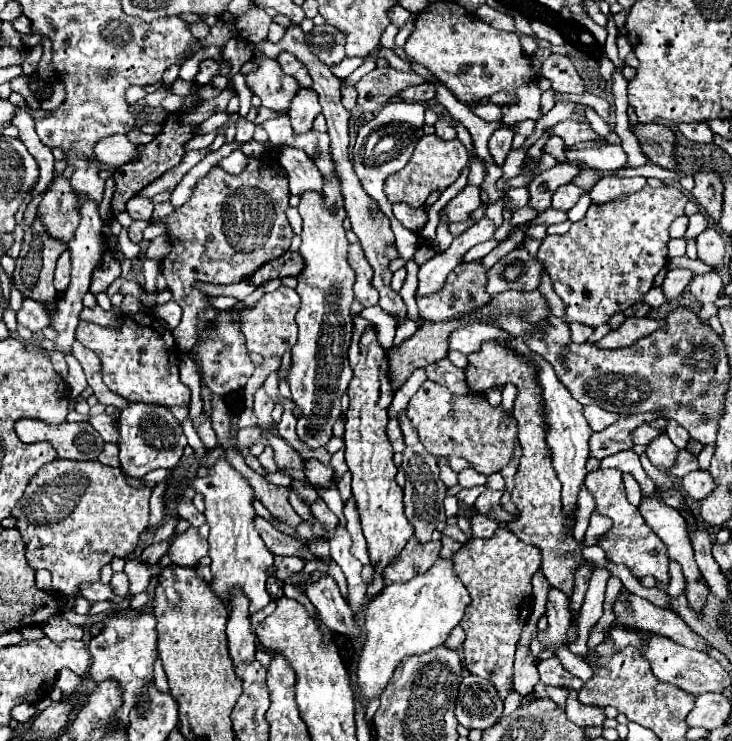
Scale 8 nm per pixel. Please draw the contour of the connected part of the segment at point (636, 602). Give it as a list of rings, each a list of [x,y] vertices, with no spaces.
[[[630,592],[618,596],[618,600],[614,602],[614,614],[616,622],[622,622],[624,626],[636,626],[638,630],[672,638],[674,642],[680,642],[680,646],[688,646],[700,652],[706,652],[706,648],[710,646],[708,640],[690,630],[672,610],[654,606],[652,602]]]

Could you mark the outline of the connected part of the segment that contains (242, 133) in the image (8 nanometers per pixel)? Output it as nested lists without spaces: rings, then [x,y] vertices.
[[[240,118],[240,120],[238,120],[238,124],[236,124],[236,138],[234,138],[234,142],[242,144],[242,142],[248,142],[248,140],[252,140],[252,134],[254,134],[254,130],[256,130],[256,124],[248,122],[246,118]]]

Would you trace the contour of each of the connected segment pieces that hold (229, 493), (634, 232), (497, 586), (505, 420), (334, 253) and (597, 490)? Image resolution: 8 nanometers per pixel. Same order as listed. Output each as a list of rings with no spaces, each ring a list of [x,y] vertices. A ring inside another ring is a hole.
[[[220,458],[216,466],[210,468],[206,478],[196,478],[192,482],[194,490],[204,496],[206,522],[210,526],[210,558],[212,558],[212,590],[224,600],[230,600],[232,588],[242,588],[250,598],[250,612],[262,610],[270,602],[270,594],[266,592],[268,568],[272,566],[272,552],[264,546],[260,534],[254,528],[254,490],[248,480],[232,468],[226,458]],[[220,514],[220,516],[218,516]]]
[[[670,184],[662,188],[644,186],[642,190],[628,194],[628,198],[622,202],[592,204],[586,216],[580,222],[574,222],[566,234],[546,236],[536,256],[544,262],[556,294],[566,304],[566,316],[562,320],[568,324],[580,322],[596,328],[600,324],[606,324],[616,312],[624,312],[626,308],[642,302],[644,294],[654,284],[654,276],[668,262],[668,254],[666,254],[668,250],[666,246],[670,242],[668,228],[672,220],[684,214],[686,202],[688,202],[686,194],[680,192],[676,186],[670,186]]]
[[[498,528],[490,540],[470,540],[454,556],[454,572],[468,588],[472,602],[460,626],[466,632],[464,664],[470,674],[490,680],[500,698],[512,692],[512,664],[522,628],[532,612],[530,578],[540,570],[540,550],[520,542],[508,528]]]
[[[426,380],[420,390],[410,398],[408,418],[416,426],[424,448],[434,456],[460,456],[466,458],[478,472],[490,476],[500,472],[514,452],[516,420],[512,414],[504,414],[502,406],[492,408],[486,398],[480,396],[454,396],[436,382]]]
[[[324,178],[324,188],[320,194],[304,192],[300,196],[298,212],[302,216],[300,254],[306,266],[298,276],[296,286],[302,304],[296,314],[298,342],[292,348],[292,370],[288,384],[294,404],[304,412],[298,418],[298,438],[306,444],[326,444],[332,438],[332,426],[340,416],[340,398],[352,378],[348,346],[352,340],[350,306],[354,302],[354,270],[346,260],[348,240],[342,228],[346,210],[340,194],[340,180]]]
[[[596,470],[586,476],[586,488],[596,498],[596,512],[612,518],[614,526],[606,534],[606,538],[600,542],[600,546],[606,552],[606,558],[614,564],[624,564],[632,570],[634,576],[648,576],[652,574],[658,580],[658,586],[664,590],[668,586],[668,554],[664,548],[664,542],[654,534],[654,530],[644,522],[642,514],[636,506],[632,506],[626,500],[626,490],[622,482],[620,470]]]

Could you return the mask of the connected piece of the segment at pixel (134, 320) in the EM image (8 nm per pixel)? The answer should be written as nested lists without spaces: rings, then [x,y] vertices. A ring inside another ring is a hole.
[[[142,310],[122,320],[120,328],[104,328],[94,322],[80,320],[76,328],[76,340],[96,352],[102,360],[104,384],[126,398],[128,402],[146,402],[162,406],[190,404],[190,390],[180,382],[178,376],[178,352],[172,332],[158,322],[154,312]]]

